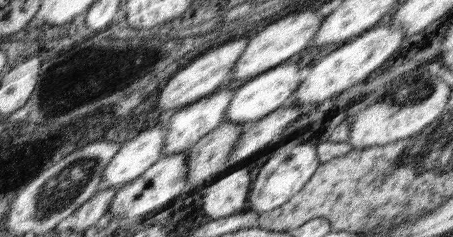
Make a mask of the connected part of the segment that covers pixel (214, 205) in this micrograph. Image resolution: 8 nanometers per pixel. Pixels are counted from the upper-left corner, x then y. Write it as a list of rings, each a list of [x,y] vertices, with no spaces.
[[[239,165],[228,169],[208,182],[203,195],[203,212],[211,220],[242,213],[250,192],[250,173]]]

